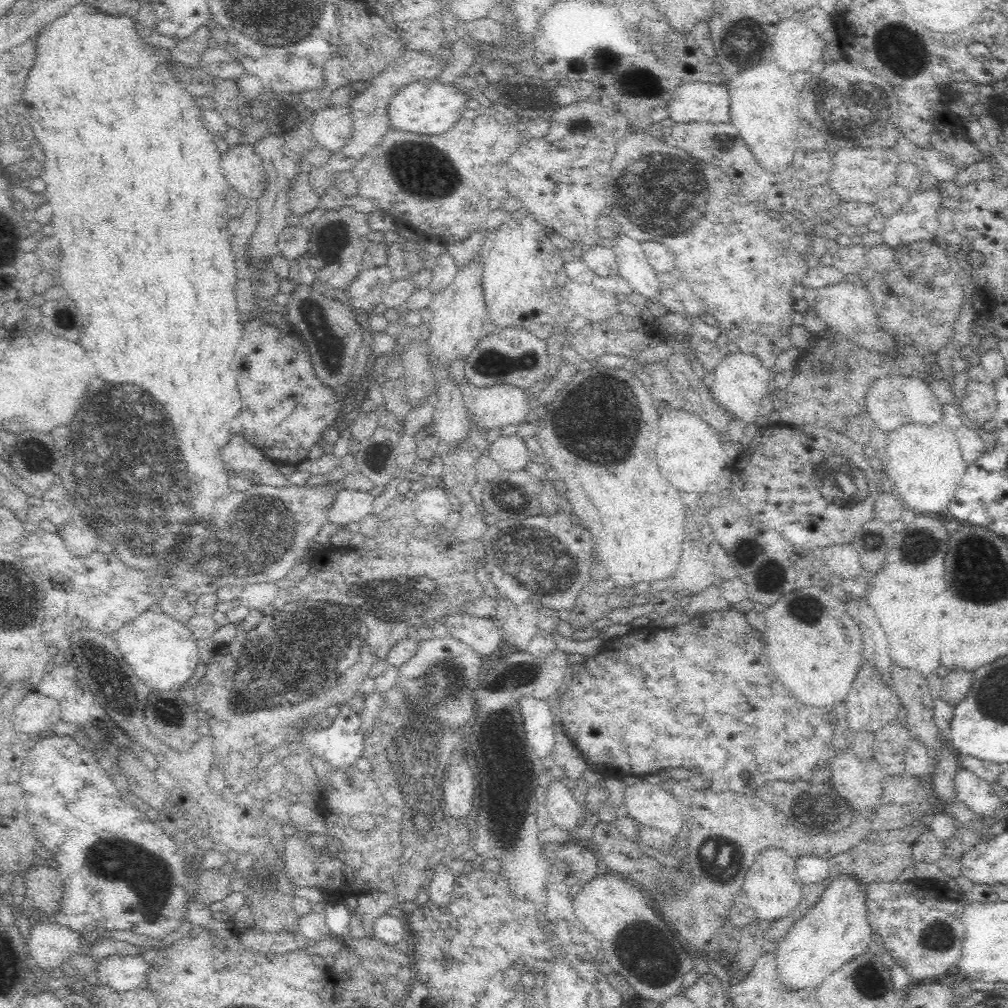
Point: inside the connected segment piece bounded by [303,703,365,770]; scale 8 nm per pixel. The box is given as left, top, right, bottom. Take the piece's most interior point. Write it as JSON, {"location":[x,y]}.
{"location":[340,743]}

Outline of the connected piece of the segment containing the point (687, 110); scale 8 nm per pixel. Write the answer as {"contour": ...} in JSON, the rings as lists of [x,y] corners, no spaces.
{"contour":[[[691,81],[677,87],[666,102],[668,117],[674,122],[728,122],[730,99],[723,84]]]}

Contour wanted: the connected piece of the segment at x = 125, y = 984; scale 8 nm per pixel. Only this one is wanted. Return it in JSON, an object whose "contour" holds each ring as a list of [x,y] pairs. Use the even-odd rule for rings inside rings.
{"contour":[[[110,956],[96,966],[96,976],[112,990],[124,992],[138,988],[146,980],[148,966],[136,956]]]}

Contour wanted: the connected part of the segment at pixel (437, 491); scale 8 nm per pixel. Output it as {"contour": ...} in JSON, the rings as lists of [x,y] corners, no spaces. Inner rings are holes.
{"contour":[[[439,483],[421,489],[413,504],[417,521],[431,526],[446,525],[448,515],[457,507]]]}

